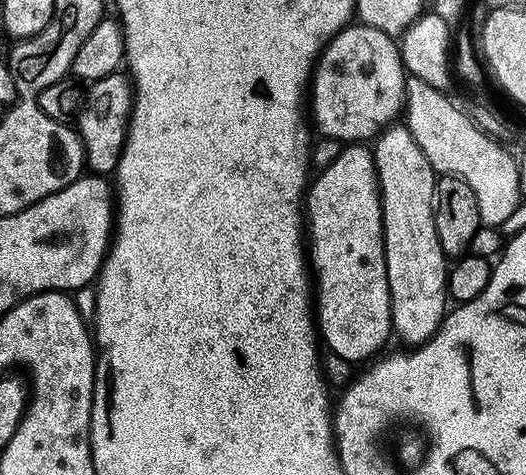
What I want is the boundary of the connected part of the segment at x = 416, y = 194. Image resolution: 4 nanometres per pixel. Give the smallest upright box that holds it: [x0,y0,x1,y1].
[372,122,449,345]

